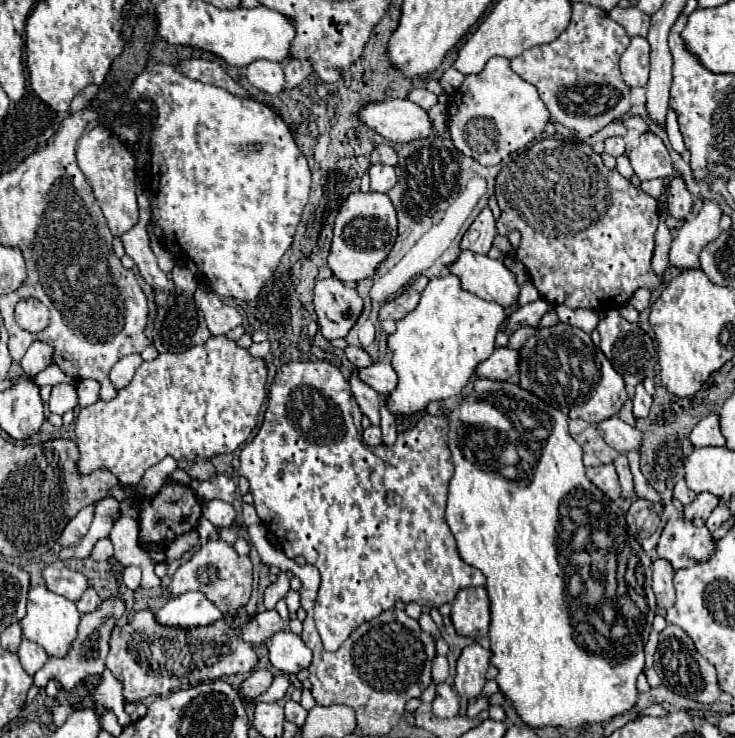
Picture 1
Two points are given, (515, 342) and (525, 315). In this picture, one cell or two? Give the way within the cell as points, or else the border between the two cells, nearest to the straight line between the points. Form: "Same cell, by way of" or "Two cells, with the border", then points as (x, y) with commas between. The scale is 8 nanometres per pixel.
Two cells, with the border (511, 335), (514, 332), (516, 332), (516, 330), (519, 330), (521, 327), (524, 326), (539, 327)

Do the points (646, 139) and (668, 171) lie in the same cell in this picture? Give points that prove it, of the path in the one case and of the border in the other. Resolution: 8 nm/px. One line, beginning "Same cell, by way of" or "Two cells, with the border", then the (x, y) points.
Same cell, by way of (651, 160)

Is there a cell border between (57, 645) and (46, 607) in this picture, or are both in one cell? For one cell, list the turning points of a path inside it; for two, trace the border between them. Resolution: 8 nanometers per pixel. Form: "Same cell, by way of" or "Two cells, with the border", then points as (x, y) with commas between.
Same cell, by way of (45, 626)

